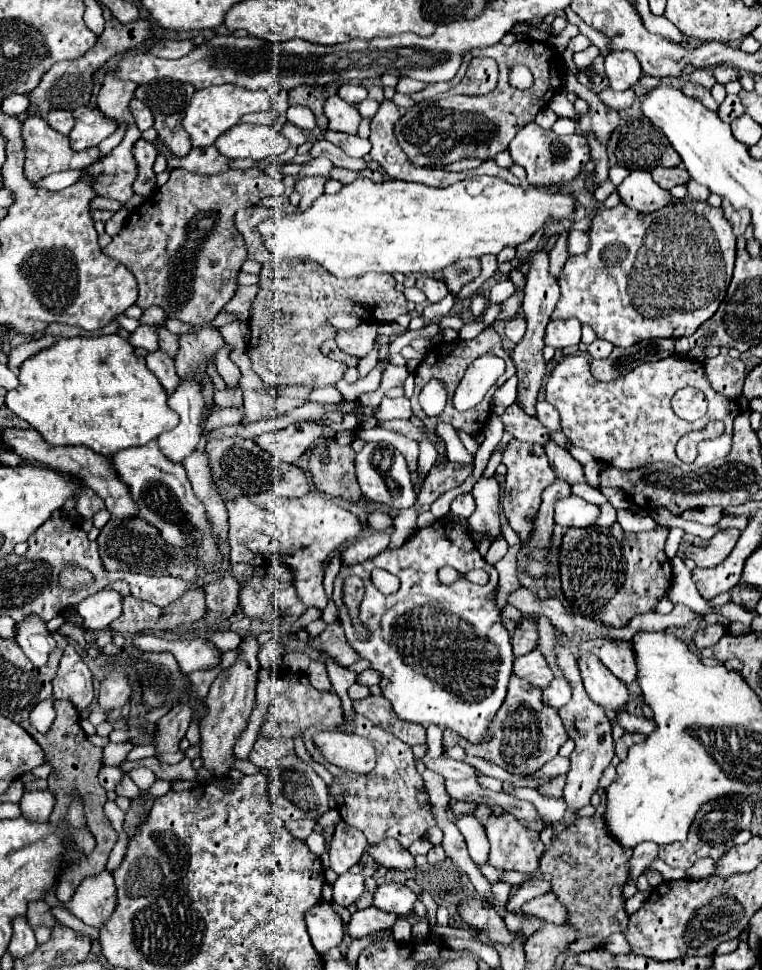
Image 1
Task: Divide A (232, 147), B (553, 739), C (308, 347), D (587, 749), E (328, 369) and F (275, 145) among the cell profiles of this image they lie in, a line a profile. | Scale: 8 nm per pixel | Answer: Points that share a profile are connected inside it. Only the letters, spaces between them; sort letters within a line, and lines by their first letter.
A F
B
C E
D

